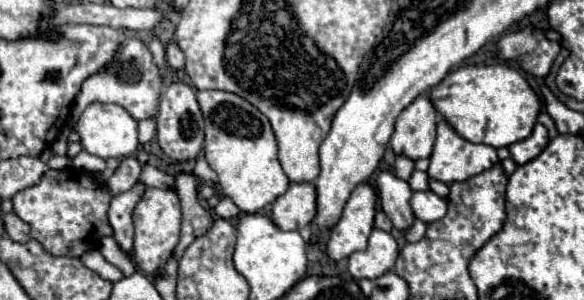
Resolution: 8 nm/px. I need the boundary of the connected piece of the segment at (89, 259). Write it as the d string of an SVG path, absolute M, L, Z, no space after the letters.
M99 250L85 252L85 254L81 256L81 260L83 260L83 264L85 264L87 268L91 268L93 272L97 272L101 278L105 278L105 280L109 280L109 282L117 282L117 280L123 278L121 270L115 268L113 264L109 264L109 262L101 256Z

